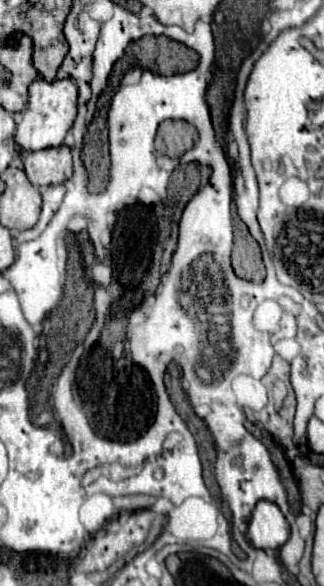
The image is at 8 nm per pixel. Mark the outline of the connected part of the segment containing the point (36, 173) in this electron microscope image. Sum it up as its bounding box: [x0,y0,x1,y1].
[25,145,73,187]

